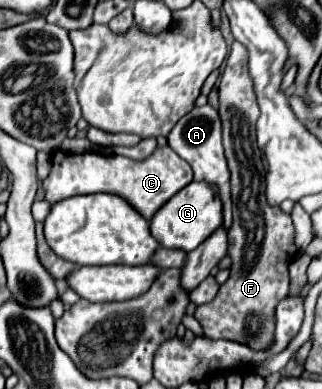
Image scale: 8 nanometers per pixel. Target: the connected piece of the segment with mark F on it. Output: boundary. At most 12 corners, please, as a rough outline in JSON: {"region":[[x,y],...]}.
{"region":[[231,46],[219,116],[231,172],[231,274],[195,318],[259,352],[297,254],[265,200],[247,48]]}

